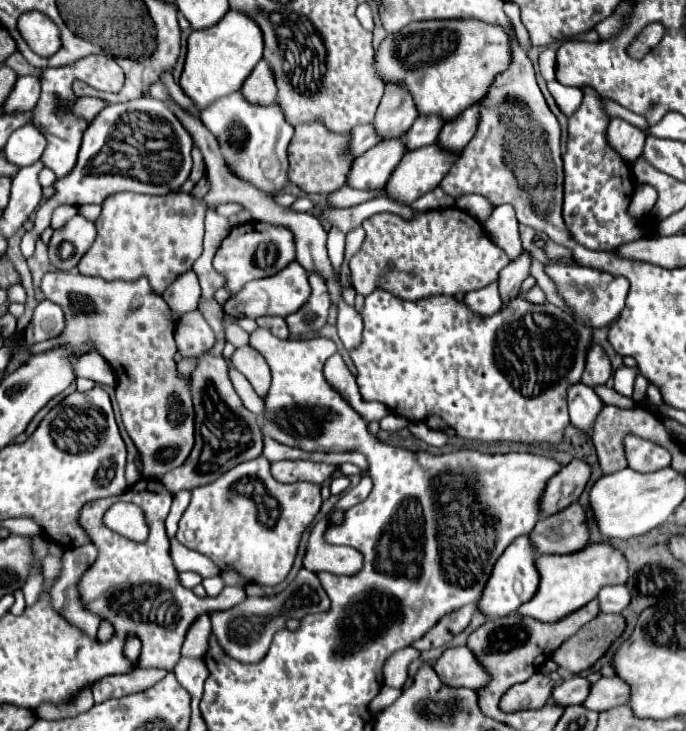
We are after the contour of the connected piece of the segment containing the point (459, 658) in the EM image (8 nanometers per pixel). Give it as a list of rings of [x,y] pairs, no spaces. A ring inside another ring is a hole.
[[[468,646],[448,648],[434,664],[436,672],[442,672],[442,680],[452,686],[466,686],[480,690],[488,684],[490,672],[478,664],[478,658]],[[446,672],[446,676],[444,676]]]

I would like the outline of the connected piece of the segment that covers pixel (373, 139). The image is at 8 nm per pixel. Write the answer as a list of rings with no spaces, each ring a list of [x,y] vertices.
[[[364,124],[364,126],[358,126],[352,130],[352,142],[350,142],[350,150],[360,156],[364,154],[366,150],[370,150],[372,146],[376,146],[380,140],[380,136],[376,134],[374,126],[372,124]]]

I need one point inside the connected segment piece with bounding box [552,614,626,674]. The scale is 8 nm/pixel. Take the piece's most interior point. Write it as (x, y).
(585, 648)

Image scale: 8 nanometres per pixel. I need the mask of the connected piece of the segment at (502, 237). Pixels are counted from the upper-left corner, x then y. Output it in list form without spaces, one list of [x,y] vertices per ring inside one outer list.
[[[508,204],[498,206],[482,226],[486,236],[492,240],[492,244],[502,248],[510,260],[522,254],[522,244],[518,236],[518,220],[514,216],[514,208],[510,208]]]

